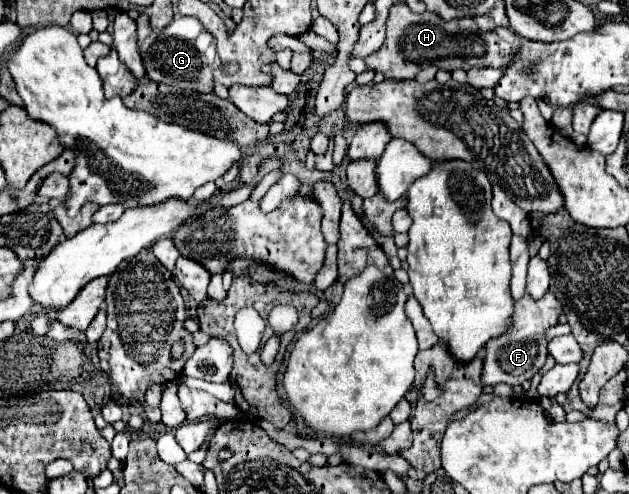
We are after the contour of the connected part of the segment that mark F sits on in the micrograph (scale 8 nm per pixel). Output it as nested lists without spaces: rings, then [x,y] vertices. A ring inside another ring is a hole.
[[[547,291],[541,299],[533,299],[529,293],[521,297],[521,301],[515,301],[515,317],[513,325],[509,327],[509,333],[489,341],[485,347],[485,359],[483,359],[483,385],[497,385],[497,383],[509,383],[509,385],[521,385],[525,379],[533,377],[547,359],[547,329],[559,323],[563,309],[557,297]]]

